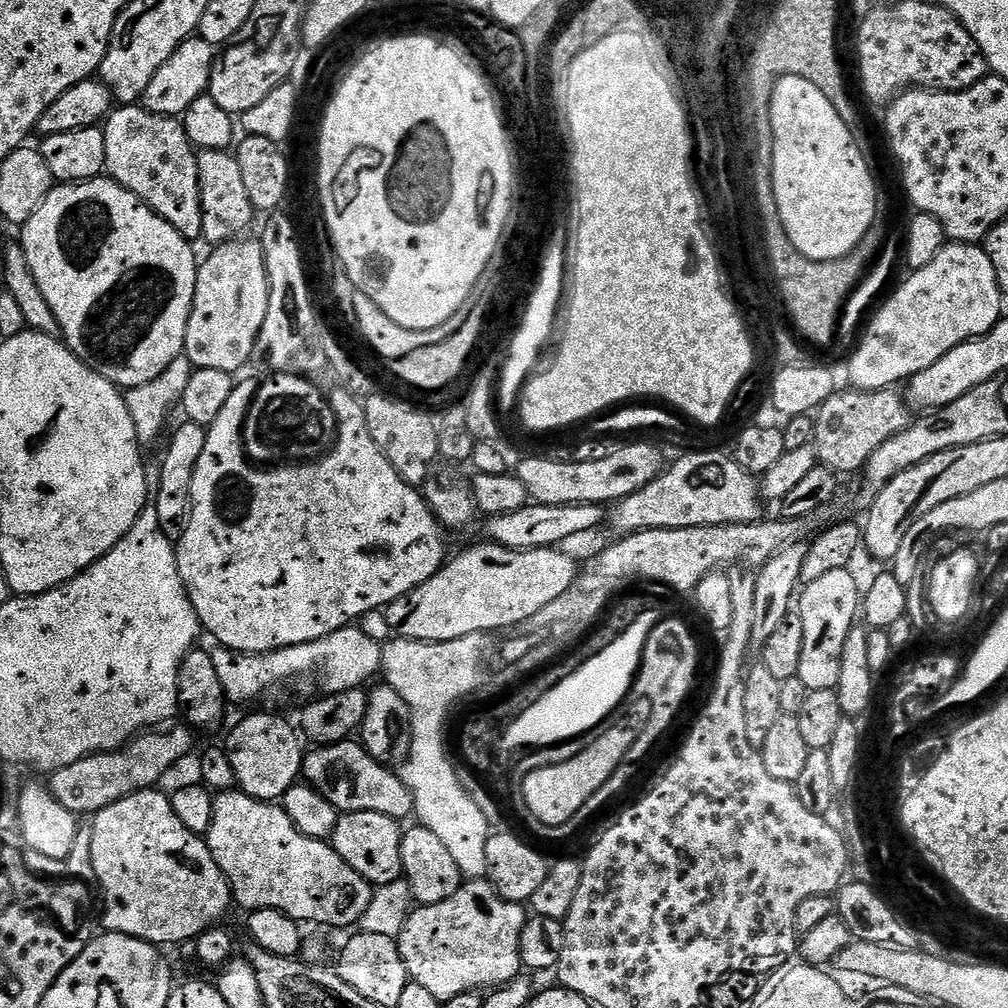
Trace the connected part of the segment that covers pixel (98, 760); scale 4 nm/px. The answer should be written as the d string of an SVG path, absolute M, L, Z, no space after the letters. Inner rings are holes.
M187 726L179 727L172 728L169 732L160 732L164 730L145 730L133 736L124 747L117 748L115 752L97 752L91 756L84 756L70 766L62 766L58 771L51 773L50 776L50 780L52 780L50 791L53 798L58 802L62 802L62 806L66 806L66 810L71 812L95 814L122 798L133 796L136 792L147 792L155 789L159 785L156 783L192 748L193 729Z

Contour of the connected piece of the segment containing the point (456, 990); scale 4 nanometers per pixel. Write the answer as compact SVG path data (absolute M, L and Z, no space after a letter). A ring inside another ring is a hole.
M484 880L467 881L458 890L458 894L454 894L454 898L446 898L446 902L417 907L409 915L398 937L400 953L406 962L411 983L430 990L430 994L434 994L434 998L442 1002L450 998L458 998L458 994L477 990L495 990L501 984L508 984L522 972L520 939L525 919L524 904L503 900L491 883Z

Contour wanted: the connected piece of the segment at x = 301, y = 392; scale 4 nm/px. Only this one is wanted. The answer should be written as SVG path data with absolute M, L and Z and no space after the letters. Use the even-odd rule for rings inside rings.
M279 372L260 384L245 416L242 439L245 453L258 464L310 462L322 456L335 439L336 417L329 399L311 379Z

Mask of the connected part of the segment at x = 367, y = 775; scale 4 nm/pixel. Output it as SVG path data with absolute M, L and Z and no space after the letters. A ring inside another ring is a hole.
M349 738L337 744L322 744L311 749L303 757L303 779L326 802L336 808L337 813L373 812L386 814L396 821L403 821L403 816L413 815L410 792L401 782L399 775L391 767L378 763L366 751L363 744Z

